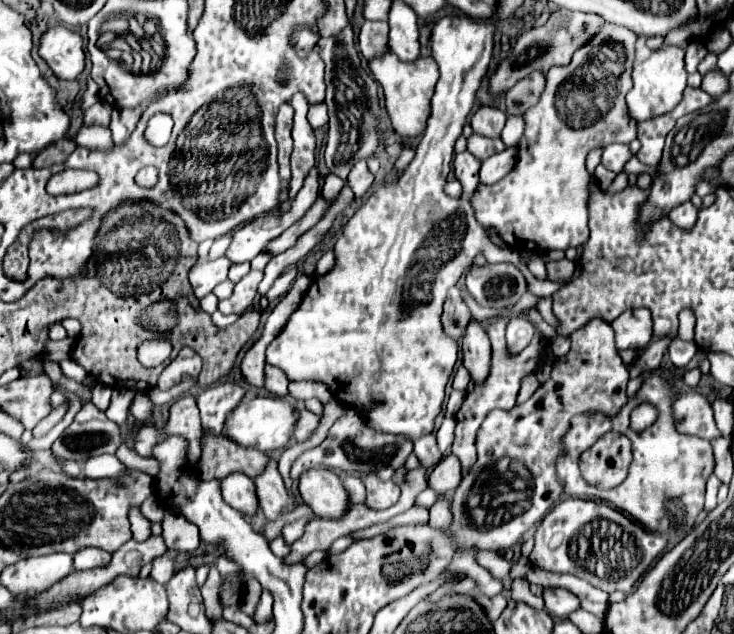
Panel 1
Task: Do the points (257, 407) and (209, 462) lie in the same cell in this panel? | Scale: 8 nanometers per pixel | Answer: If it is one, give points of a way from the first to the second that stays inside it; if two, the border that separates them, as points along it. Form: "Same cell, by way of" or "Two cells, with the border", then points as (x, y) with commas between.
Two cells, with the border (224, 433), (228, 438), (231, 438), (231, 441), (236, 441), (239, 445), (258, 449), (270, 455)

